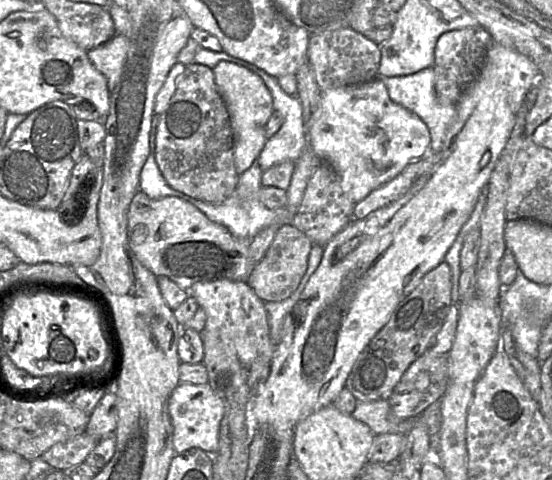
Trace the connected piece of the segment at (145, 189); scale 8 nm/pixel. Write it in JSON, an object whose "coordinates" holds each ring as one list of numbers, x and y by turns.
{"coordinates":[[159,115,152,116,150,130,150,149,149,155,140,173,139,190,151,199,160,199,166,196,175,196,177,193,172,189,163,178,155,160,156,132,159,122]]}

